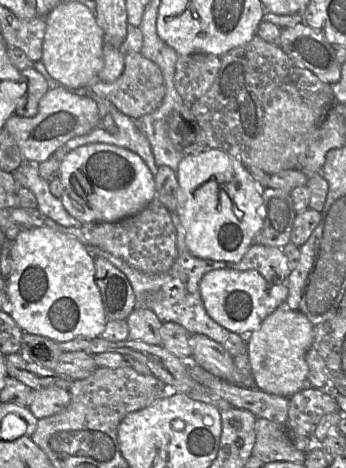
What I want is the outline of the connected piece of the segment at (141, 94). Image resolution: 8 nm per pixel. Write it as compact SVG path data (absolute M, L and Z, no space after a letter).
M141 52L128 53L124 58L124 70L116 81L106 83L95 78L88 88L100 97L109 100L124 115L137 120L152 113L161 104L165 95L164 79L158 66L145 58Z

